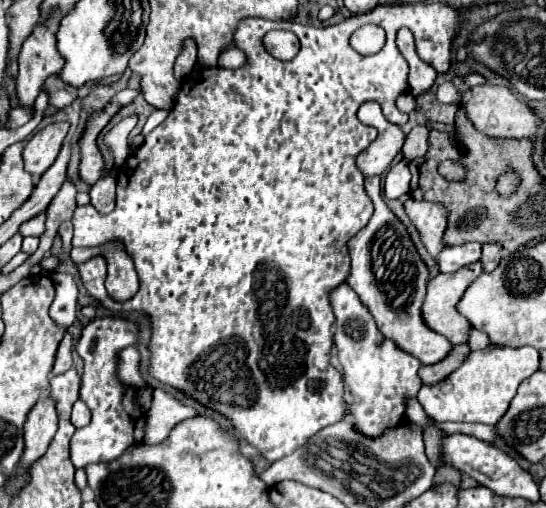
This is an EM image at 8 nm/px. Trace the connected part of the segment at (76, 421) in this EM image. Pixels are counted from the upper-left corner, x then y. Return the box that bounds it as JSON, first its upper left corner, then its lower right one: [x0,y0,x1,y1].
[70,399,91,428]

